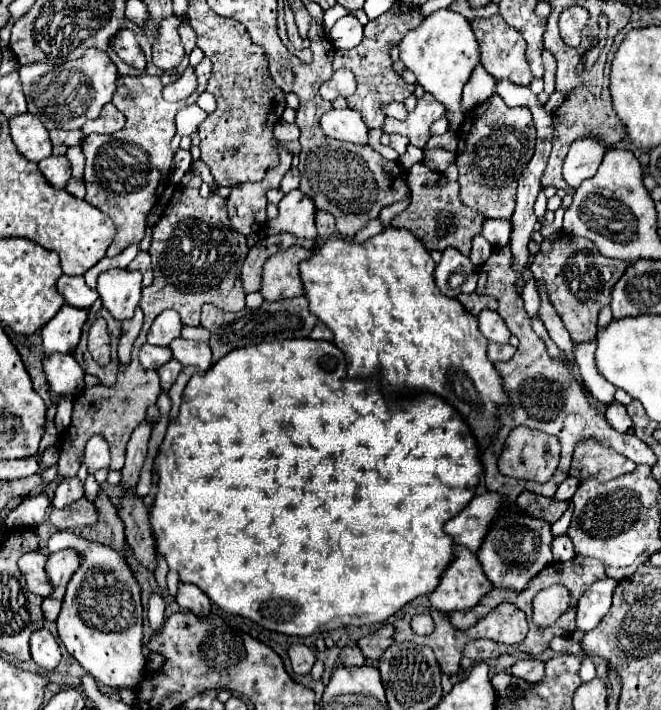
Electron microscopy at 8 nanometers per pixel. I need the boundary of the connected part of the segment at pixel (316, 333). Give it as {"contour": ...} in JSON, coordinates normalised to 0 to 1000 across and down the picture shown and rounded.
{"contour":[[[481,454],[481,456],[475,459],[469,476],[475,476],[475,479],[499,479],[499,482],[502,482],[502,479],[505,479],[505,470],[502,470],[502,465],[499,465],[496,459],[490,459],[487,454]]]}

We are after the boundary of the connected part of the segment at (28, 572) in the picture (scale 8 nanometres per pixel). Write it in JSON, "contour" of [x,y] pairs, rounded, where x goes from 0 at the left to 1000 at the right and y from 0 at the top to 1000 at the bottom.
{"contour":[[[42,777],[30,786],[27,797],[30,797],[30,806],[36,808],[36,814],[42,820],[42,831],[48,831],[51,837],[57,837],[64,842],[79,839],[79,823],[76,823],[76,814],[73,814],[70,803],[67,803],[70,780]]]}

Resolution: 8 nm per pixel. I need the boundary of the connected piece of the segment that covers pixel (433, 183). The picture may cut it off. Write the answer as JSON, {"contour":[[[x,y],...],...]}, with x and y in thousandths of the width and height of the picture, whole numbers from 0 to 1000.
{"contour":[[[626,231],[614,242],[617,262],[623,268],[623,285],[620,290],[593,307],[596,321],[617,321],[626,327],[644,346],[644,352],[675,352],[678,346],[687,346],[699,358],[711,358],[714,335],[729,327],[729,315],[735,304],[729,304],[720,296],[711,296],[696,285],[693,276],[693,256],[681,256],[675,251],[675,262],[669,259],[669,245],[648,239],[641,231]]]}

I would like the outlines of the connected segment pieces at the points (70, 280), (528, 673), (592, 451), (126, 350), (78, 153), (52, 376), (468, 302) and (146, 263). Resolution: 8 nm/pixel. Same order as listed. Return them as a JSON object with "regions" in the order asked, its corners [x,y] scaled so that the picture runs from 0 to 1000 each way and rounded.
{"regions":[[[[100,389],[85,397],[88,411],[100,420],[100,428],[115,431],[115,434],[136,434],[142,423],[148,420],[148,411],[133,406],[127,397],[127,389]]],[[[796,927],[796,930],[787,930],[775,938],[775,949],[796,958],[796,961],[805,961],[805,963],[814,963],[820,955],[823,955],[823,932],[811,930],[811,927]]],[[[896,620],[896,623],[880,623],[877,631],[871,631],[868,645],[865,645],[865,659],[859,668],[874,676],[902,673],[905,679],[920,679],[941,668],[956,665],[959,659],[962,654],[956,648]]],[[[209,434],[203,448],[200,451],[188,451],[185,454],[185,473],[182,473],[182,482],[179,482],[179,504],[182,504],[182,513],[194,513],[197,510],[197,493],[200,493],[200,485],[215,462],[215,437]]],[[[121,206],[103,208],[100,223],[106,225],[106,234],[109,234],[109,251],[124,254],[124,245],[127,245],[127,217],[124,217],[124,208]]],[[[109,499],[67,501],[70,535],[85,555],[112,555],[127,546],[127,521],[109,504]]],[[[714,411],[714,414],[693,414],[693,423],[717,445],[723,445],[726,437],[732,437],[732,434],[738,434],[738,437],[750,437],[753,434],[750,420],[744,420],[744,417],[726,417],[720,411]]],[[[209,355],[209,361],[194,372],[191,380],[209,380],[218,389],[215,400],[218,403],[230,400],[230,375],[227,375],[227,358],[224,355]]]]}

